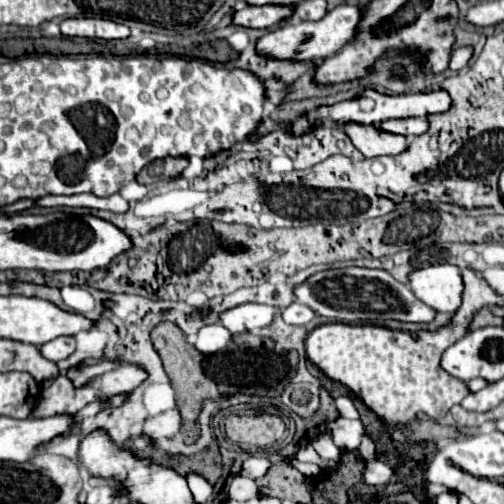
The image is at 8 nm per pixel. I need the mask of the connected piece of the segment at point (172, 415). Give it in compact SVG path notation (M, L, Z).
M169 410L159 416L153 416L143 424L143 434L147 434L151 440L173 438L179 432L181 432L181 416L177 410Z

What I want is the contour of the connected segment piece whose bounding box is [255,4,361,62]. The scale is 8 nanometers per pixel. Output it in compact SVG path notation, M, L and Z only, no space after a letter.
M341 4L333 8L331 12L327 12L317 22L297 20L297 22L287 22L285 26L279 26L277 30L271 30L269 34L261 36L255 42L255 50L263 58L277 58L277 60L289 60L289 62L317 62L317 60L333 56L353 38L359 18L361 18L361 8Z

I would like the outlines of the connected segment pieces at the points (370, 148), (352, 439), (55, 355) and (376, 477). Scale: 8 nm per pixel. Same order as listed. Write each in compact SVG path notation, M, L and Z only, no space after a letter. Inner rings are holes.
M345 124L345 132L355 144L359 152L367 158L377 158L377 156L397 156L407 150L405 136L399 134L387 134L377 130L375 126L363 126L363 124Z
M337 418L329 424L329 434L333 442L343 450L355 450L359 448L359 442L365 434L365 428L361 420L349 420L349 418Z
M61 336L61 338L55 338L51 342L45 342L43 346L39 346L39 350L47 360L59 362L59 360L69 358L75 352L75 338L73 336Z
M367 454L365 458L367 468L365 468L365 482L367 484L389 484L393 480L393 468L381 460L377 460L373 454Z

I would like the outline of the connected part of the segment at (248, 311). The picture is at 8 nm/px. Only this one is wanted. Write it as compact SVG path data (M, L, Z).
M243 304L233 310L221 314L221 324L231 334L251 332L257 334L259 330L273 324L273 320L281 314L279 306L263 306L263 304Z

